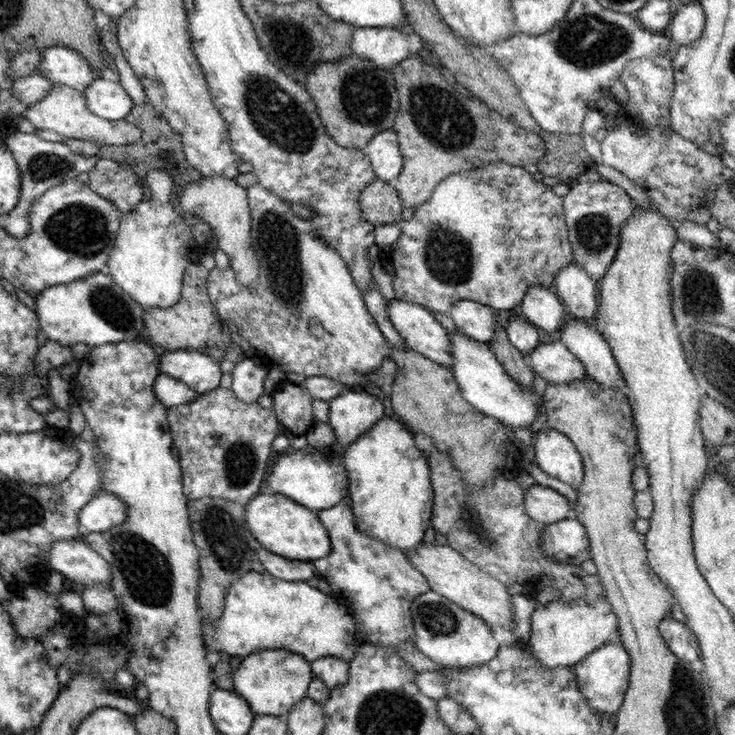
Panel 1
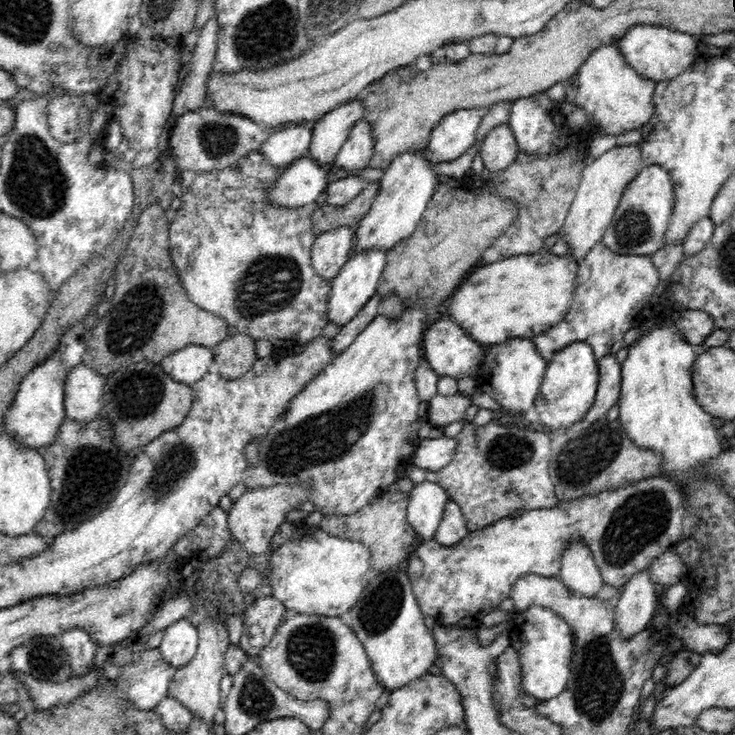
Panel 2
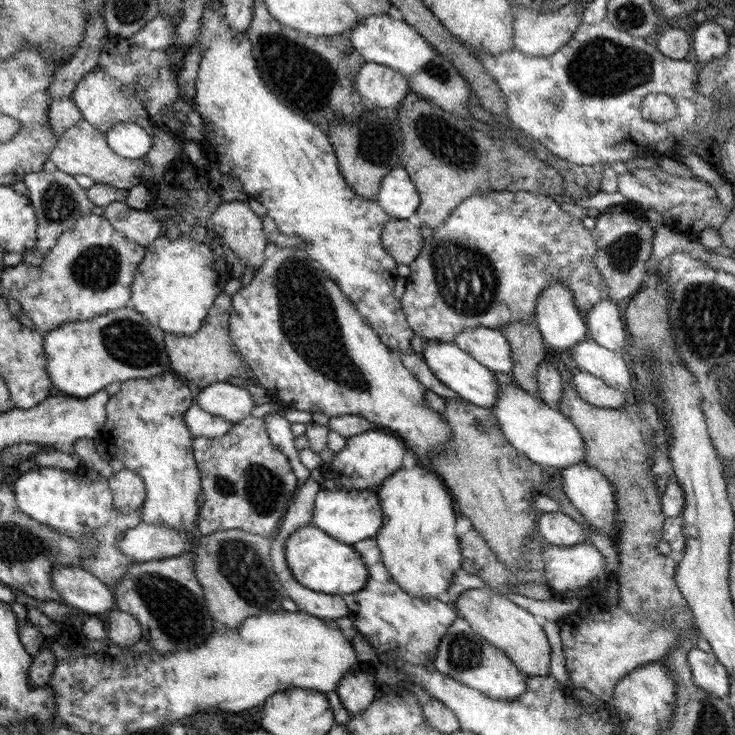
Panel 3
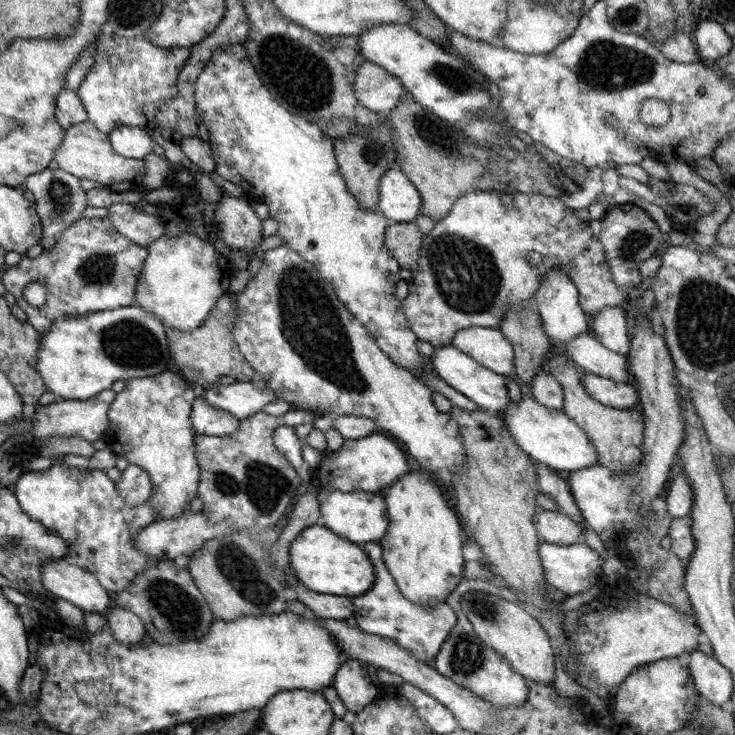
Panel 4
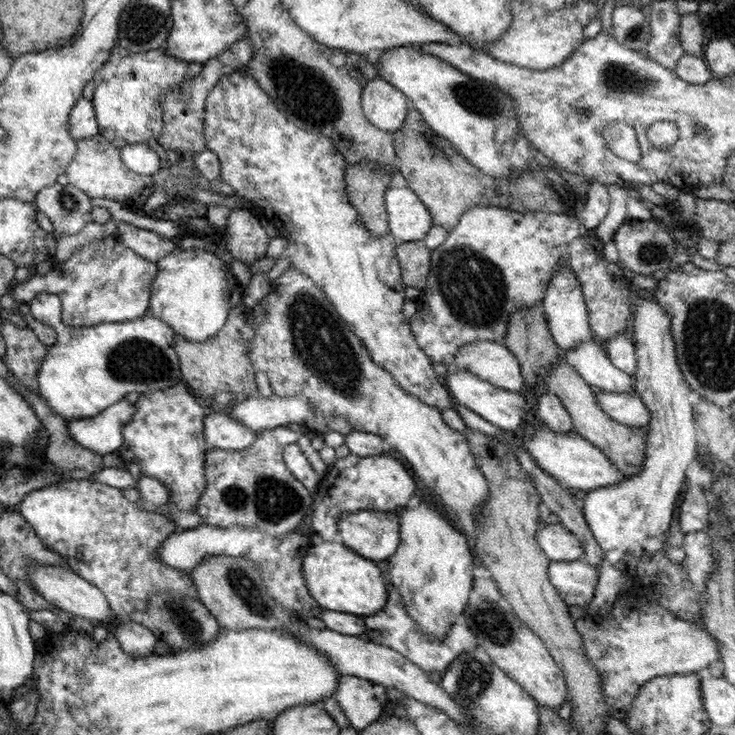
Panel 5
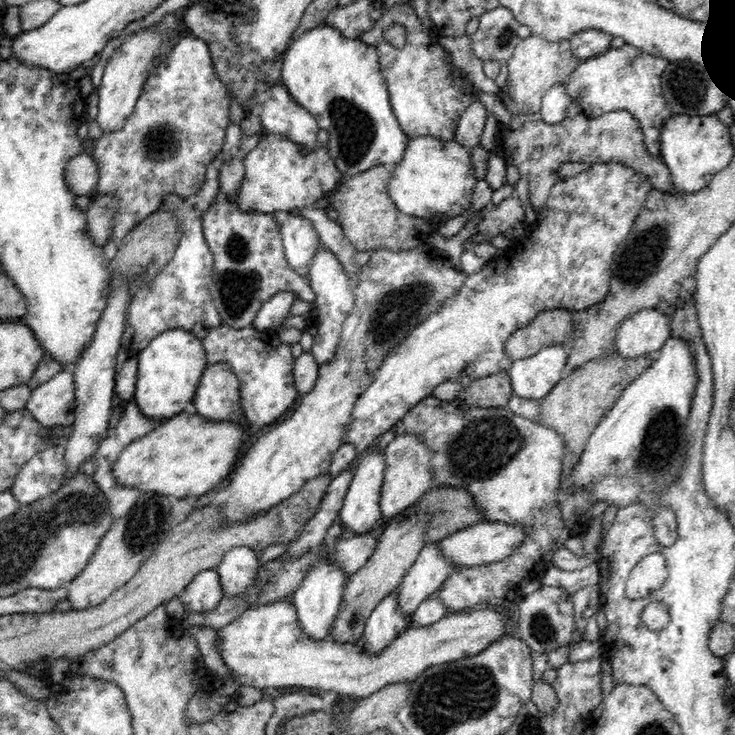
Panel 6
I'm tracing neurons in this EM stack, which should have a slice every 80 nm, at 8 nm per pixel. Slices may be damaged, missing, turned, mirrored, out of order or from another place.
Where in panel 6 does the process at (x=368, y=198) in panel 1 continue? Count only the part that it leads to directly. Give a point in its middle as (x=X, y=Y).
(x=493, y=392)

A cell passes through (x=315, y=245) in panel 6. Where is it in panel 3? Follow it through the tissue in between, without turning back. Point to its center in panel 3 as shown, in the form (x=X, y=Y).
(x=200, y=423)

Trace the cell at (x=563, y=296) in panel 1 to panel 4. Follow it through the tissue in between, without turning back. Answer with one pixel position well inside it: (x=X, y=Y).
(x=610, y=327)

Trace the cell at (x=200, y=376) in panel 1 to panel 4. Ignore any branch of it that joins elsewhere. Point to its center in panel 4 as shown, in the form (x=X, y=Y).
(x=242, y=400)

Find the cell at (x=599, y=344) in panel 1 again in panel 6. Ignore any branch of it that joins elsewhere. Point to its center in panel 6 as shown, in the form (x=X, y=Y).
(x=431, y=571)

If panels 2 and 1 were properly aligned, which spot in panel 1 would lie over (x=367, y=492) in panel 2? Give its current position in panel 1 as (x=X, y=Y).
(x=227, y=313)

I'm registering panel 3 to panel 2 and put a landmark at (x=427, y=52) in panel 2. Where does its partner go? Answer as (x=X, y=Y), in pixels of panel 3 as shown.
(x=670, y=476)

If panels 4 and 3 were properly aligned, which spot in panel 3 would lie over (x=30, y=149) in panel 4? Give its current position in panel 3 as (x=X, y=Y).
(x=30, y=149)

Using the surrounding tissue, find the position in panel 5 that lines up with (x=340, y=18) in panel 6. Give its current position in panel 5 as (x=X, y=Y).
(x=25, y=358)

